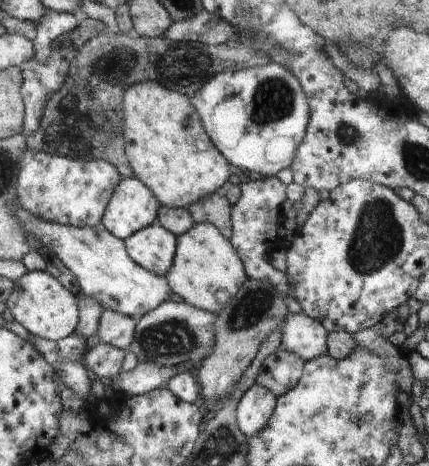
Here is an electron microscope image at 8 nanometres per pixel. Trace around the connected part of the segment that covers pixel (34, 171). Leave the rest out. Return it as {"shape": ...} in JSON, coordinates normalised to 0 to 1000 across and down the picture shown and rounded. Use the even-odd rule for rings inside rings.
{"shape":[[[68,322],[44,373],[42,423],[65,459],[103,474],[217,489],[235,481],[249,436],[282,382],[280,367],[242,343],[184,343]]]}

